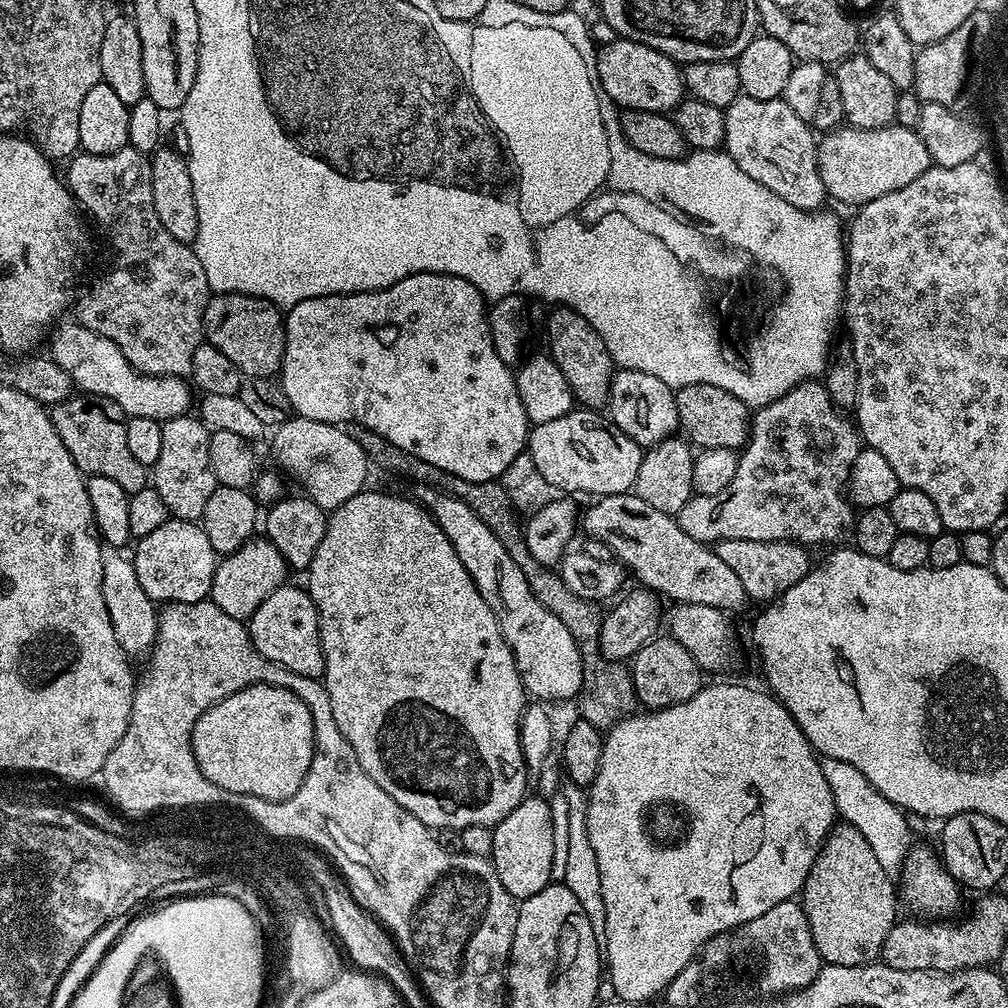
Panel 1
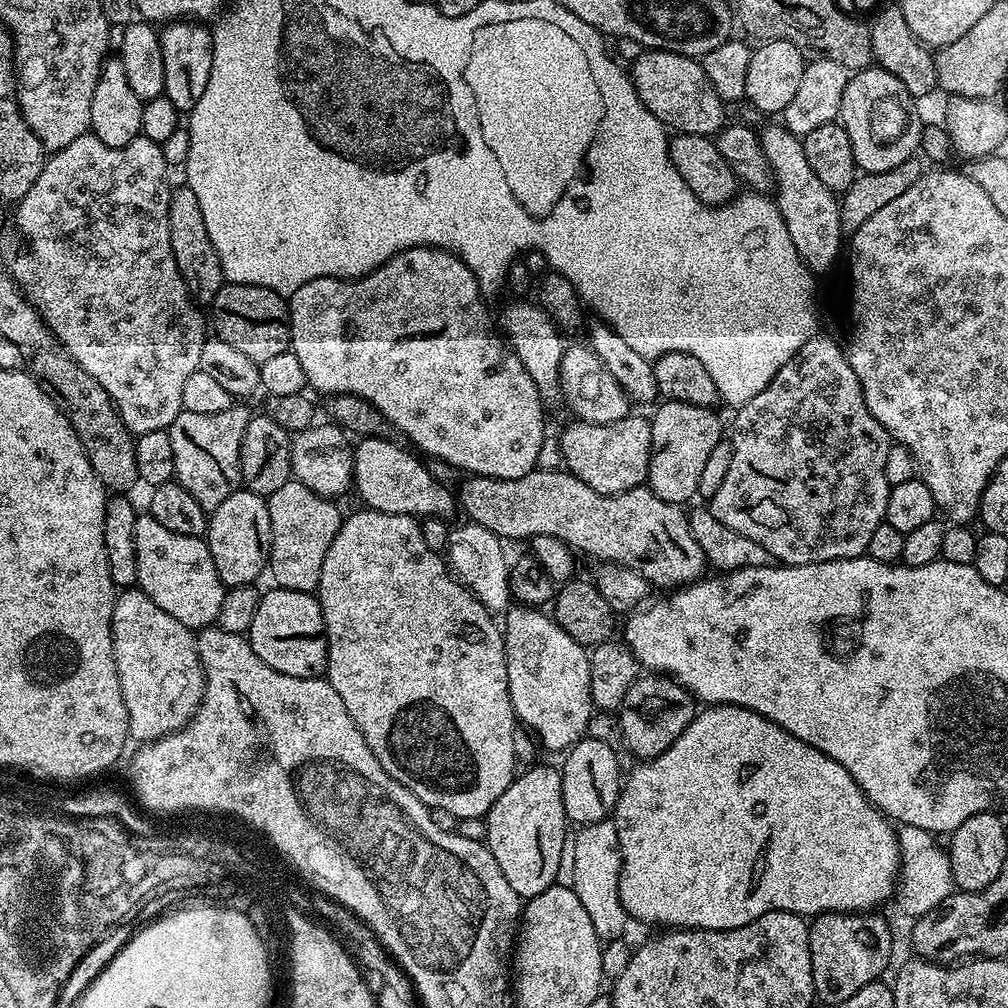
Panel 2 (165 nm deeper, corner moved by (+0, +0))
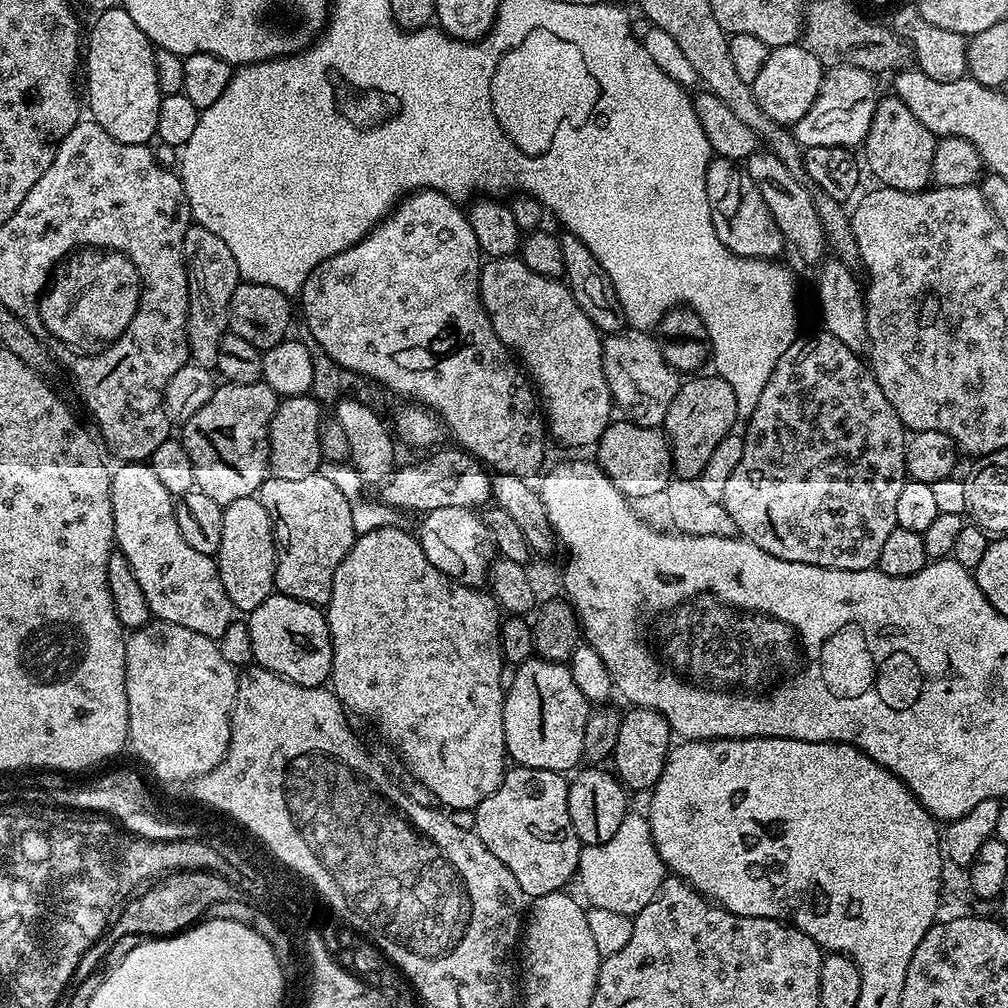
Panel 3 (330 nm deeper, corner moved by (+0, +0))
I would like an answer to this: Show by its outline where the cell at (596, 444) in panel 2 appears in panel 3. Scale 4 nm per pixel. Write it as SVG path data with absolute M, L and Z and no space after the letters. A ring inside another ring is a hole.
M627 418L620 419L613 419L609 423L608 429L601 434L594 448L597 456L595 459L625 498L633 498L632 496L659 497L668 481L674 476L668 437L660 428L638 426Z

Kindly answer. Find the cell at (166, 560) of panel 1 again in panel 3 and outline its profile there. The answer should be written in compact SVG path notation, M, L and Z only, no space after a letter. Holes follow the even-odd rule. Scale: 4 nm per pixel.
M124 462L120 469L112 472L110 486L110 502L114 514L114 544L130 562L130 570L134 570L134 578L138 578L138 586L142 586L142 594L146 594L146 602L150 606L152 616L157 620L177 623L198 634L219 641L220 635L232 625L234 609L230 598L226 598L226 590L222 586L222 578L218 574L215 559L206 554L198 554L186 538L182 538L182 530L178 530L176 504L174 497L168 493L166 486L158 482L151 463Z

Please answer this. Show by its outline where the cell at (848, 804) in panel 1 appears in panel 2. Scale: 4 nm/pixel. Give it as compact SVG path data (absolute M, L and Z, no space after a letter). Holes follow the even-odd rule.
M901 825L897 831L900 852L900 874L898 877L897 897L904 913L919 918L932 912L941 902L955 891L953 868L949 856L942 844L936 842L937 837L921 827Z

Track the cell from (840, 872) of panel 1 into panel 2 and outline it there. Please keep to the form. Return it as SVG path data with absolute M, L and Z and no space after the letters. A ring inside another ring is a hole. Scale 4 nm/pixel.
M875 911L822 912L809 923L810 962L814 974L814 996L824 1004L839 1006L846 998L854 998L862 986L877 983L892 956L892 928L884 916L875 916Z

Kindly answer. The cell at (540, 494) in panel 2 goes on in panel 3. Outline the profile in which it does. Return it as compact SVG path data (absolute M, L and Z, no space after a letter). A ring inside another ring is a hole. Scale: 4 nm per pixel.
M459 446L451 447L444 448L441 452L433 451L428 454L433 456L428 456L409 468L397 467L379 485L379 503L407 510L412 514L425 514L442 507L483 509L492 500L492 479L489 473L475 456Z

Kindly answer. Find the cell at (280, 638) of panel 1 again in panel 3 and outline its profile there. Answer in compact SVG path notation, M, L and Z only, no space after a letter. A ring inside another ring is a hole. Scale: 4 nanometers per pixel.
M273 594L266 598L266 602L262 602L262 606L250 613L246 623L250 634L252 659L259 667L302 686L318 688L329 683L332 674L332 635L328 629L327 615L317 605L307 604L298 598Z

